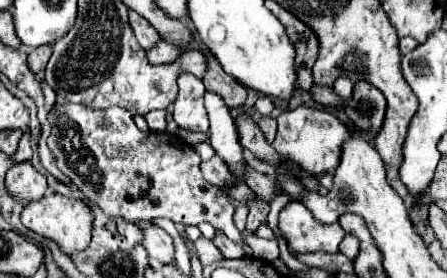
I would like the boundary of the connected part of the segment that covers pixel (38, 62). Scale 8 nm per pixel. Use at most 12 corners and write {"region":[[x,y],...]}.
{"region":[[51,46],[29,52],[29,68],[41,74],[51,56]]}

